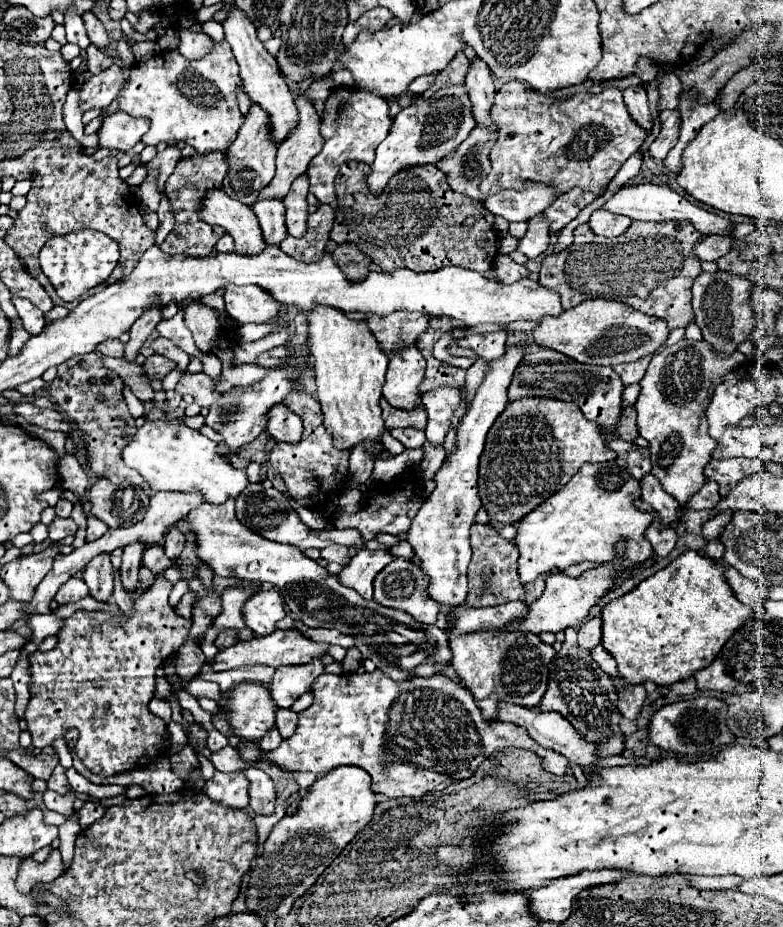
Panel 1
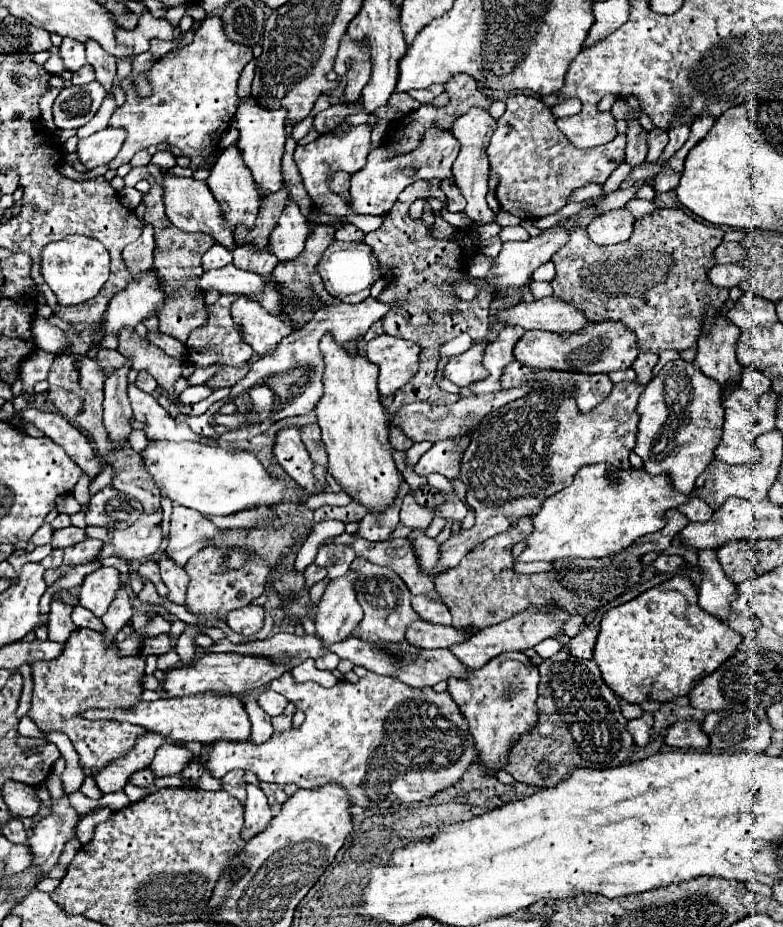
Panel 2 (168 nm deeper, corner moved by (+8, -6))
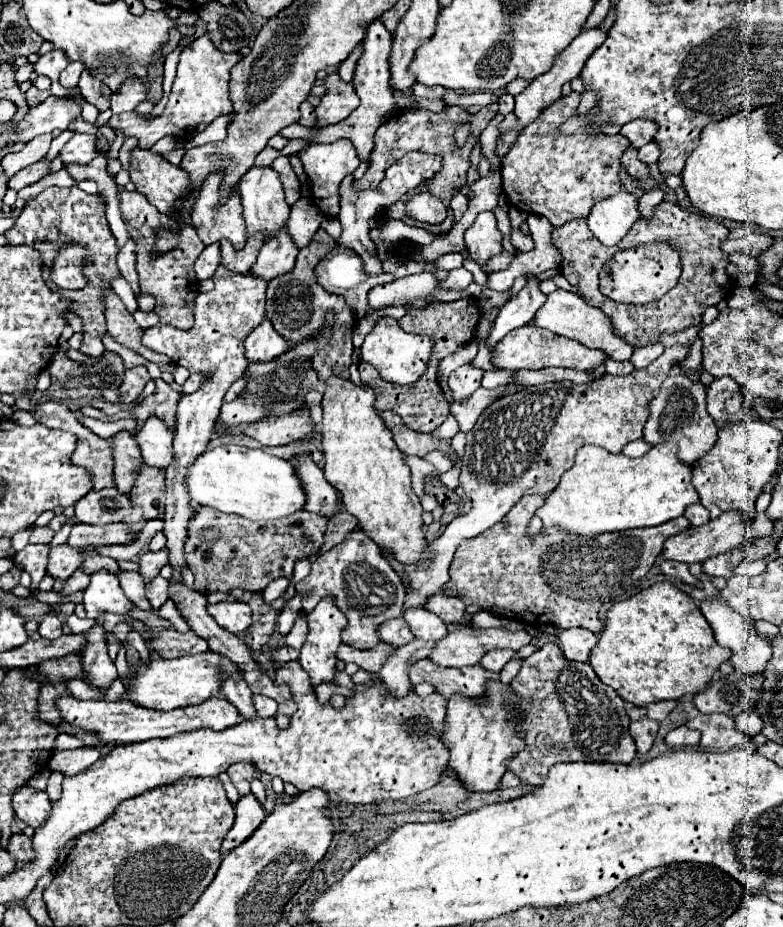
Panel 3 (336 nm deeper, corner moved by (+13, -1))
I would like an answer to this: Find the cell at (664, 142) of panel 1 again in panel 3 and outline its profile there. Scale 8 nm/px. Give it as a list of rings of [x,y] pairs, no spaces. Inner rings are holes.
[[[634,119],[634,121],[626,123],[620,133],[630,141],[632,147],[640,149],[642,145],[646,145],[646,143],[650,143],[650,141],[654,139],[654,135],[658,133],[658,127],[656,127],[654,121],[648,121],[648,119]]]

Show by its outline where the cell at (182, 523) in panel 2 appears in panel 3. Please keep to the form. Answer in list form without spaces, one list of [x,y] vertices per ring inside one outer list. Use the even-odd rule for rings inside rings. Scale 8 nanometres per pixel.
[[[166,547],[160,549],[160,551],[146,551],[142,555],[142,559],[140,559],[140,573],[142,573],[142,577],[144,577],[146,583],[148,583],[150,577],[158,575],[160,569],[168,563],[168,555],[170,553],[168,553]]]

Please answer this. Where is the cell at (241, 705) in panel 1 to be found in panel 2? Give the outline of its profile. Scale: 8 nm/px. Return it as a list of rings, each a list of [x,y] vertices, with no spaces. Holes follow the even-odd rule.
[[[201,694],[195,698],[161,698],[155,702],[139,702],[129,708],[89,708],[81,712],[87,720],[117,720],[141,726],[147,732],[169,736],[173,742],[215,742],[231,740],[243,742],[251,734],[251,722],[239,696],[213,696]]]

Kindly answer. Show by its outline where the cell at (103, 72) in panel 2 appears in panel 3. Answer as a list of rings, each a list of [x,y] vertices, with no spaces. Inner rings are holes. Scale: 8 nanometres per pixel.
[[[84,69],[84,71],[82,71],[82,77],[80,77],[80,81],[78,81],[78,87],[80,87],[82,97],[84,97],[88,103],[96,105],[98,111],[110,109],[112,91],[110,91],[100,79],[96,79],[96,77],[90,73],[90,69]]]

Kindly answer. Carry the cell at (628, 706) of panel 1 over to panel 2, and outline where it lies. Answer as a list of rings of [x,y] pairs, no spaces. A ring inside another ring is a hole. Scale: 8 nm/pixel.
[[[645,714],[645,716],[641,716],[641,718],[637,718],[637,720],[631,720],[629,724],[627,724],[627,730],[629,730],[629,734],[635,738],[635,744],[637,746],[645,746],[647,742],[649,742],[649,738],[651,738],[651,728],[653,728],[653,714]]]

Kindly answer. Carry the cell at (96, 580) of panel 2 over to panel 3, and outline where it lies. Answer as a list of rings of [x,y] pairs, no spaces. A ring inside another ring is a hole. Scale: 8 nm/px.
[[[100,569],[90,575],[90,585],[84,589],[84,607],[86,617],[96,619],[102,611],[126,615],[126,611],[134,605],[124,595],[118,577],[106,569]]]

